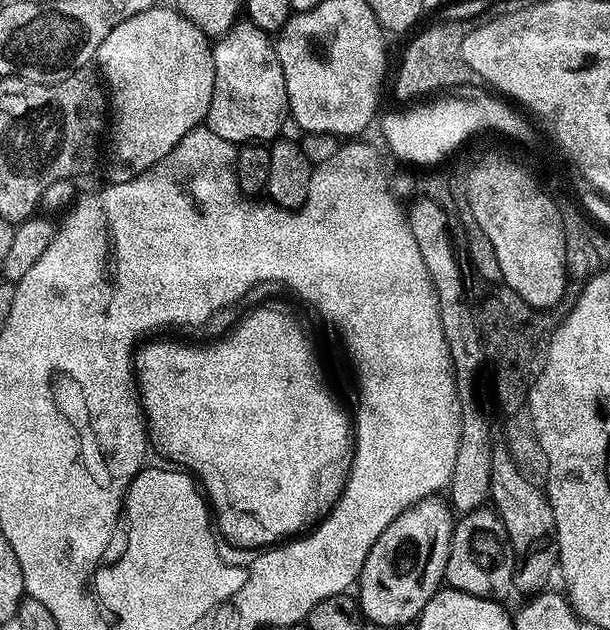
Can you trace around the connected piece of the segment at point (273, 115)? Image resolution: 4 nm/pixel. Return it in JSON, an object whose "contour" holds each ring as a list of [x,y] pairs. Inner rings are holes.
{"contour":[[[238,21],[215,40],[214,97],[210,101],[207,130],[218,133],[230,145],[272,141],[281,134],[289,118],[286,77],[269,32],[247,21]]]}

